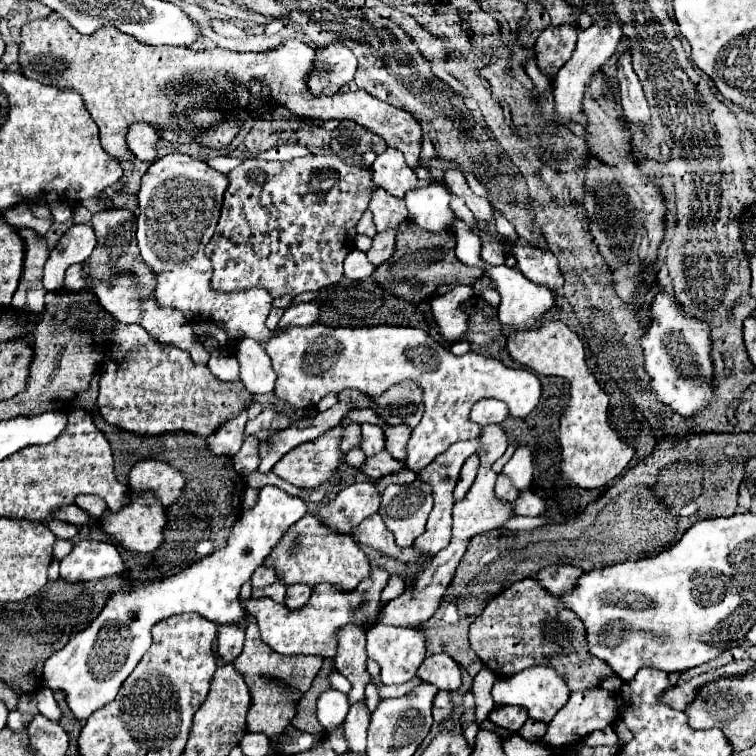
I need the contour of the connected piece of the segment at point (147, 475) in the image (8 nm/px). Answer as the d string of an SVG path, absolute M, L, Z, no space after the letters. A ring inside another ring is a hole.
M162 460L136 462L128 474L128 488L132 492L154 492L164 508L178 502L186 486L182 472Z

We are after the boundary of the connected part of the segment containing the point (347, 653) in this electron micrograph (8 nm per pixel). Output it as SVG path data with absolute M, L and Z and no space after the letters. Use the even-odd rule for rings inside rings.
M350 622L336 632L336 640L338 650L334 666L352 684L352 690L348 692L350 702L358 702L364 698L364 688L370 680L370 674L366 672L366 632L358 624Z

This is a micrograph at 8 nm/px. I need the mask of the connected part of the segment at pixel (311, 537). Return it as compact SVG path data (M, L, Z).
M306 514L296 524L292 524L274 550L266 556L262 566L276 570L276 576L286 584L308 584L310 588L328 582L344 592L352 592L364 578L370 576L370 562L362 548L348 534L334 534L324 528L312 514Z

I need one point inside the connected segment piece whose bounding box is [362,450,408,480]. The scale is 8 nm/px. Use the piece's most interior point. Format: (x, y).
(377, 466)

